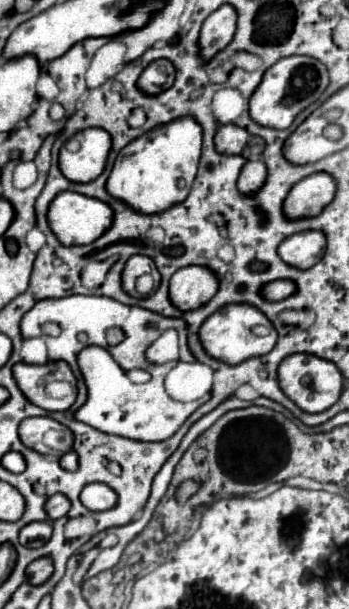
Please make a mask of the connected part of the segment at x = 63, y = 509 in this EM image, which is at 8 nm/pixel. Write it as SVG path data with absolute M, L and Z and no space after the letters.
M62 493L52 495L52 497L48 499L48 503L46 503L46 511L48 511L50 519L60 519L60 517L64 517L64 515L68 513L68 509L70 509L70 499L68 499L66 495L62 495Z

